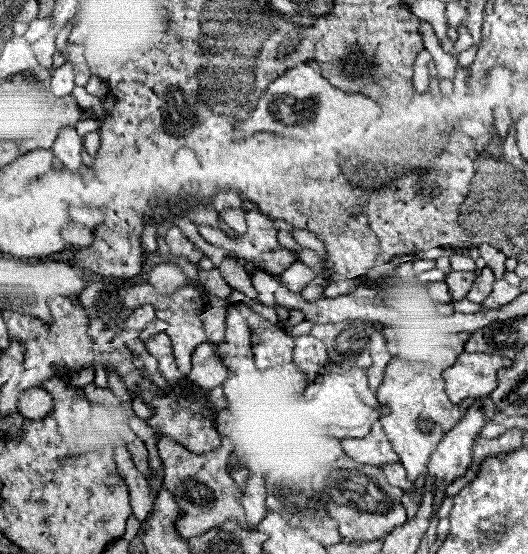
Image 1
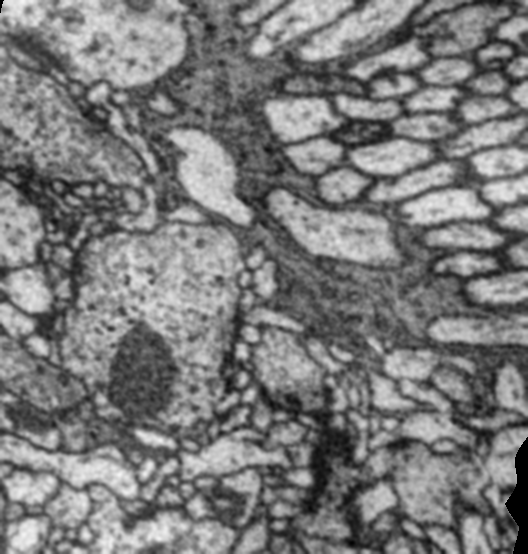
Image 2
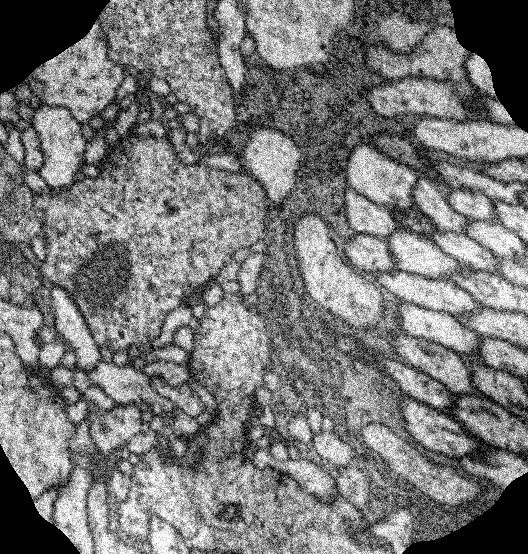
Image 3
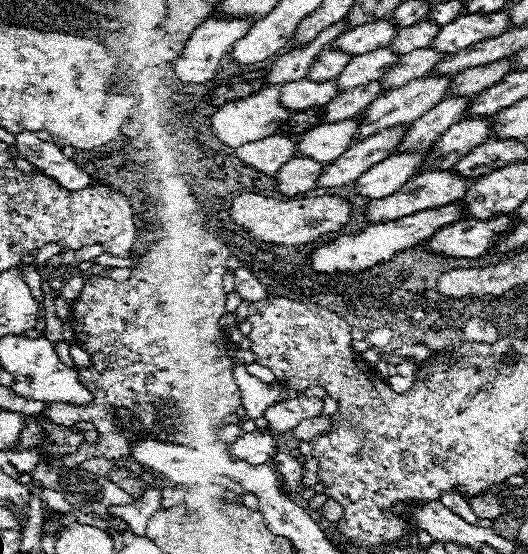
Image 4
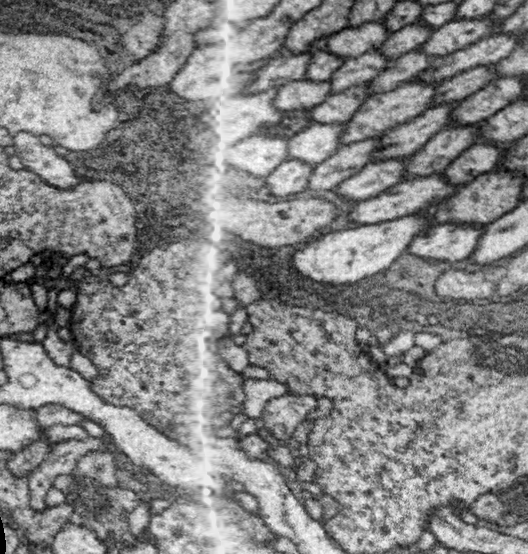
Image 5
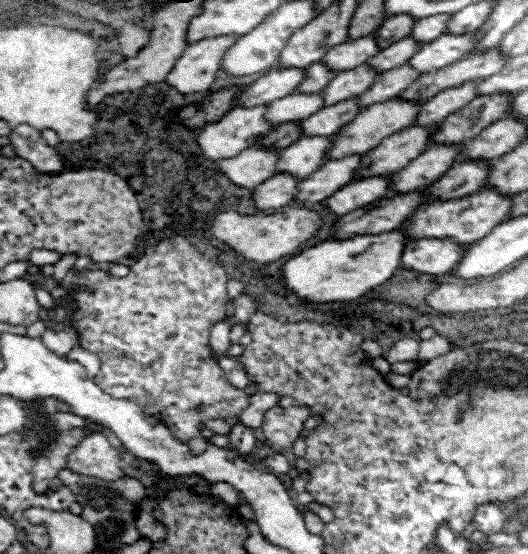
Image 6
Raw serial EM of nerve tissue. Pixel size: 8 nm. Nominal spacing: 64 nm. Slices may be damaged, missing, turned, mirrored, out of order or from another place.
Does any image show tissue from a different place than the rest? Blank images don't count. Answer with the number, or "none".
1

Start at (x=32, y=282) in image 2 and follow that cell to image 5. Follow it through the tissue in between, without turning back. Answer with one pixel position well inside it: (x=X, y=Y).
(x=33, y=380)

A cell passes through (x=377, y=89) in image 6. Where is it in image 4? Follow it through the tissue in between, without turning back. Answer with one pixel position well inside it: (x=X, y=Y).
(x=412, y=66)

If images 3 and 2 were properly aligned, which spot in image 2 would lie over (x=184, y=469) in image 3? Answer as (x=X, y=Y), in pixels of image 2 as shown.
(x=317, y=491)

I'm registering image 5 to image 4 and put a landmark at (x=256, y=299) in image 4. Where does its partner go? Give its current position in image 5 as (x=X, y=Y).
(x=256, y=298)

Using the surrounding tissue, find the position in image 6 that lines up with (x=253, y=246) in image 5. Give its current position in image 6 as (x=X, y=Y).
(x=254, y=255)

